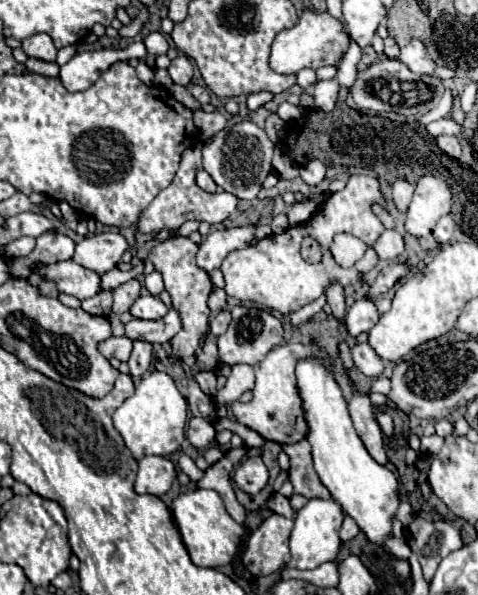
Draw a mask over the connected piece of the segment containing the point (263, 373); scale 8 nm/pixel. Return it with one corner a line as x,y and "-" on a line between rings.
284,343
284,345
278,345
276,349
272,349
260,363
254,365
256,387
252,391
254,393
252,401
250,403
234,401
230,405
236,421
244,423
250,429
254,429
264,439
276,441
280,445
302,441
306,437
306,419
302,417
302,397
298,397
294,365
298,361
310,359
310,357
318,357
322,361
322,365
326,365
326,369
330,373
334,371
334,363
332,363
330,355
320,345
312,345
312,343
306,343
306,345
304,343

